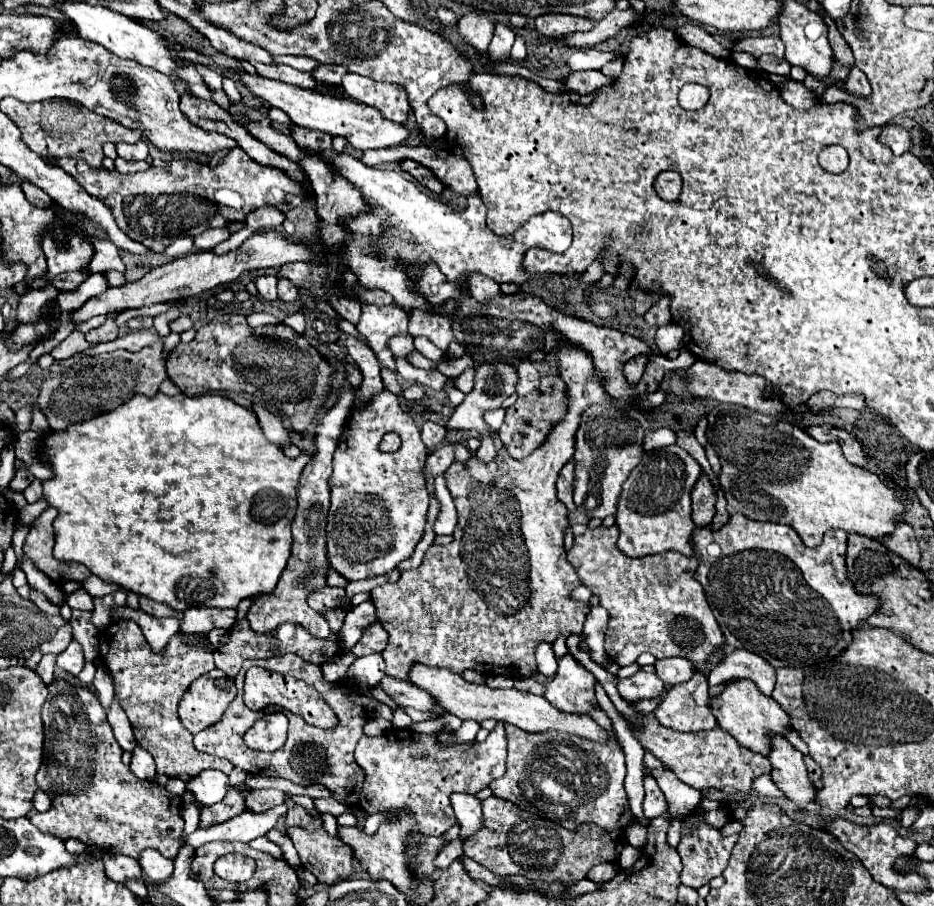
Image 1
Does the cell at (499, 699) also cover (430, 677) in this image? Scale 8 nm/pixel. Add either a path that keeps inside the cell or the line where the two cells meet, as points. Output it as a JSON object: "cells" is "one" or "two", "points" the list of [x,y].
{"cells":"one","points":[[465,695]]}

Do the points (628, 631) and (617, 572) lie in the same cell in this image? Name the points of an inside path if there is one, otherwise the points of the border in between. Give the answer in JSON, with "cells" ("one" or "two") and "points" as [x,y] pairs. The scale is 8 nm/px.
{"cells":"one","points":[[614,597]]}

